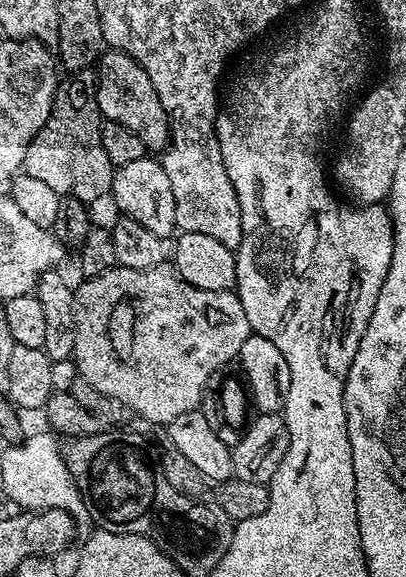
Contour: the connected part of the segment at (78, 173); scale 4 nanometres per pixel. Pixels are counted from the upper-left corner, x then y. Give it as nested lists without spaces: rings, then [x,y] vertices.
[[[93,68],[77,70],[67,77],[67,81],[59,80],[48,119],[32,139],[21,172],[32,175],[32,179],[44,179],[62,197],[93,203],[109,194],[116,168],[100,143],[104,118],[98,109],[98,78]]]

